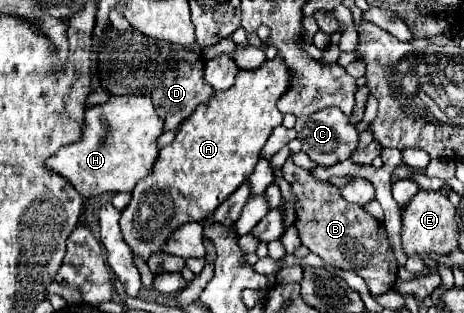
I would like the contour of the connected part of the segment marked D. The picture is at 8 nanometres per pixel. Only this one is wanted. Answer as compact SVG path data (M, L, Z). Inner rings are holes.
M108 28L106 40L98 46L96 52L100 86L112 96L150 96L158 116L164 120L164 130L176 130L186 120L186 116L194 112L196 106L206 104L206 100L210 100L210 96L214 94L214 90L206 82L202 82L204 60L200 58L200 54L182 50L188 48L142 36L136 30L116 32L114 28Z

